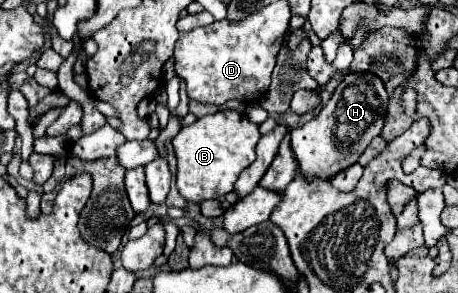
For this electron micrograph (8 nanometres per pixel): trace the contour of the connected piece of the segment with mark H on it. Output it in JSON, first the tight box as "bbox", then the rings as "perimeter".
{"bbox":[290,72,390,180],"perimeter":[[[348,72],[324,108],[308,124],[290,130],[292,150],[300,164],[300,174],[306,178],[318,176],[328,180],[338,170],[358,162],[366,146],[382,132],[388,102],[390,94],[376,74]]]}

